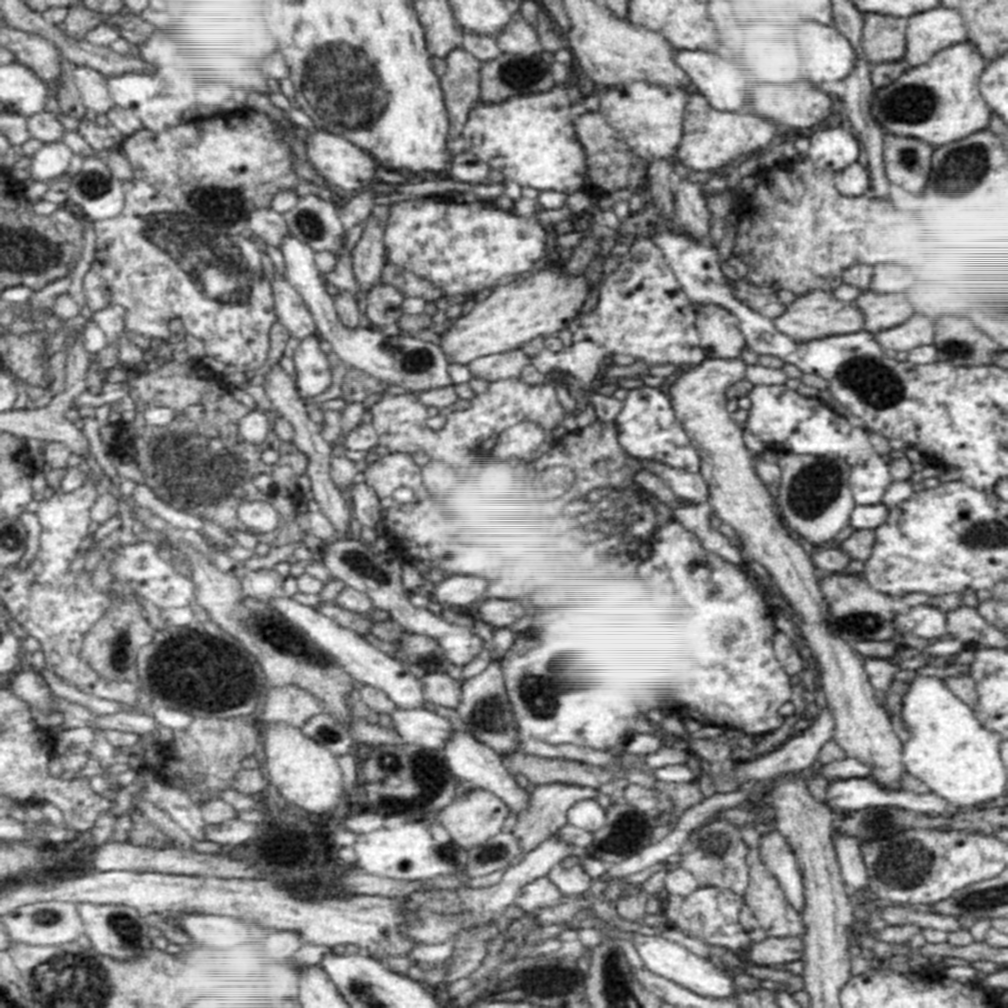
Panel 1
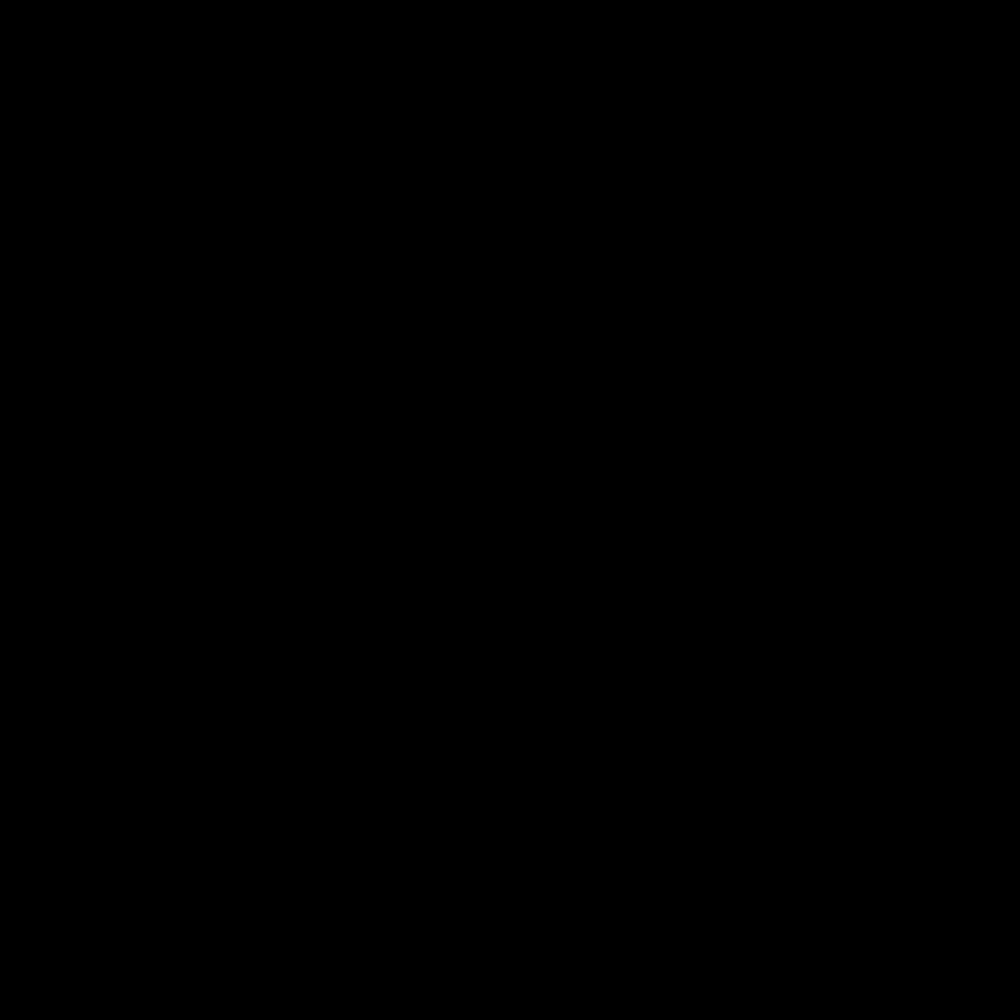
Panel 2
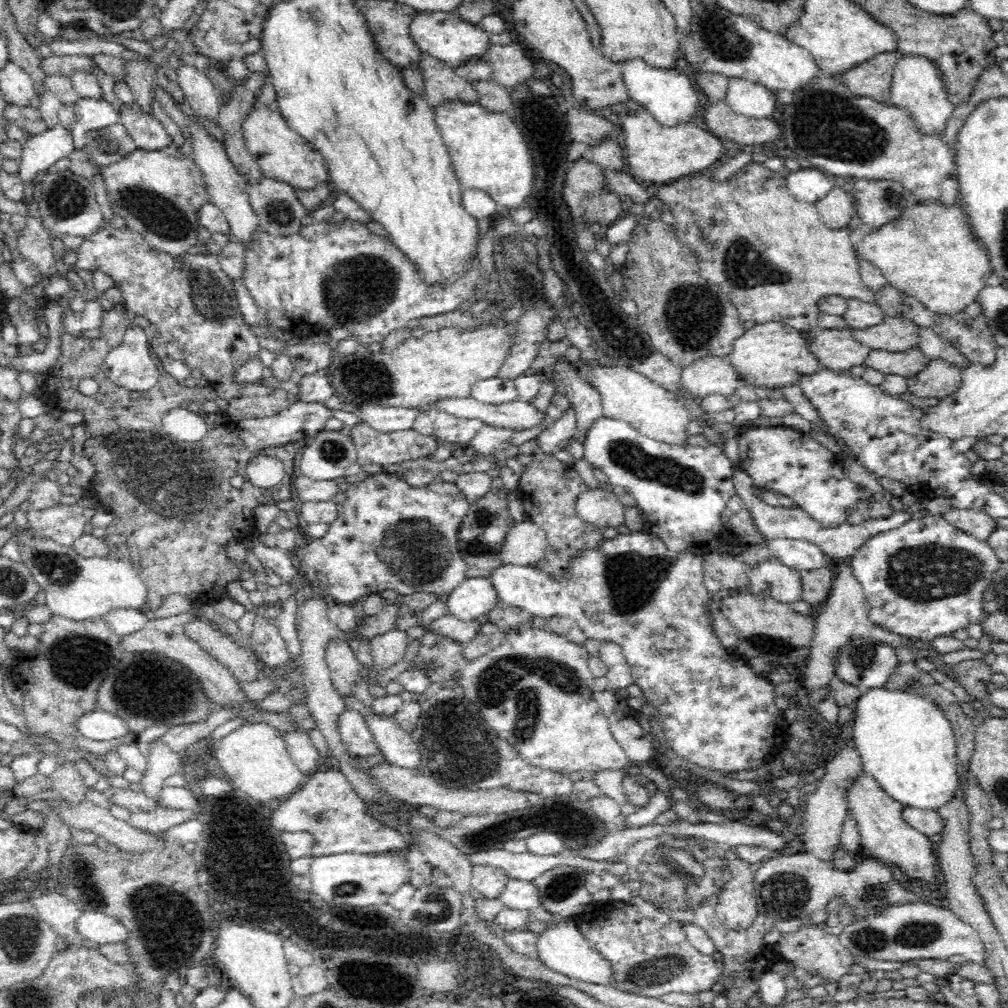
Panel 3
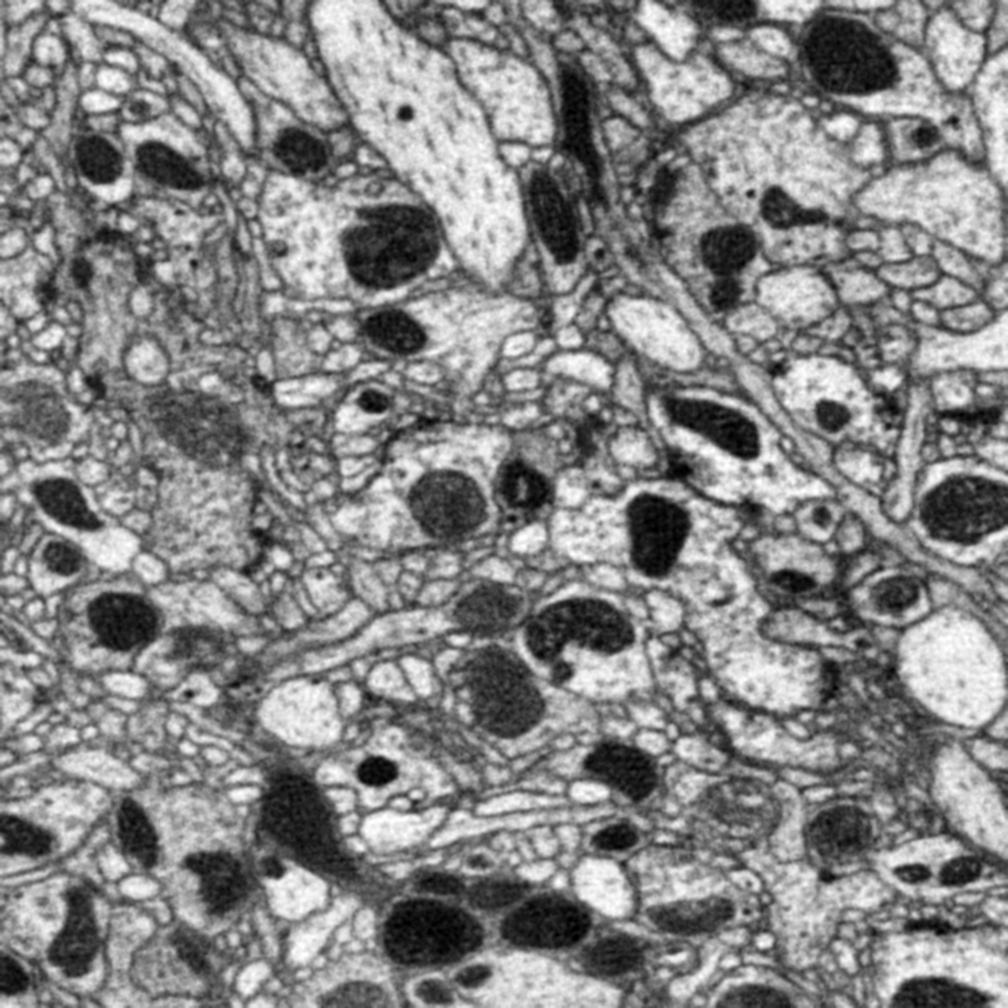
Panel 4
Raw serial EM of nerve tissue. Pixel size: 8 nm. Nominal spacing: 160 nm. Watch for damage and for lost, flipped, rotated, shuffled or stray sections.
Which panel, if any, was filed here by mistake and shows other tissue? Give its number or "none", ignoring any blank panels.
none

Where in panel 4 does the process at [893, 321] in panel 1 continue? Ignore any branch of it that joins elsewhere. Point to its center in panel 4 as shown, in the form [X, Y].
[856, 285]

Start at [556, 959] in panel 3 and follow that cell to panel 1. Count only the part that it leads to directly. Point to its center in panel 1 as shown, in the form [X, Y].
[672, 961]

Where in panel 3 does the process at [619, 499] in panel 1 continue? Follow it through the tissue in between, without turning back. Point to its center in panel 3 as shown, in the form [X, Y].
[549, 490]

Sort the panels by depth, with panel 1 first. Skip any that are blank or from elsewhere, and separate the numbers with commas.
1, 3, 4

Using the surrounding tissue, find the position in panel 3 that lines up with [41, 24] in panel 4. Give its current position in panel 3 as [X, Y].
[16, 61]

